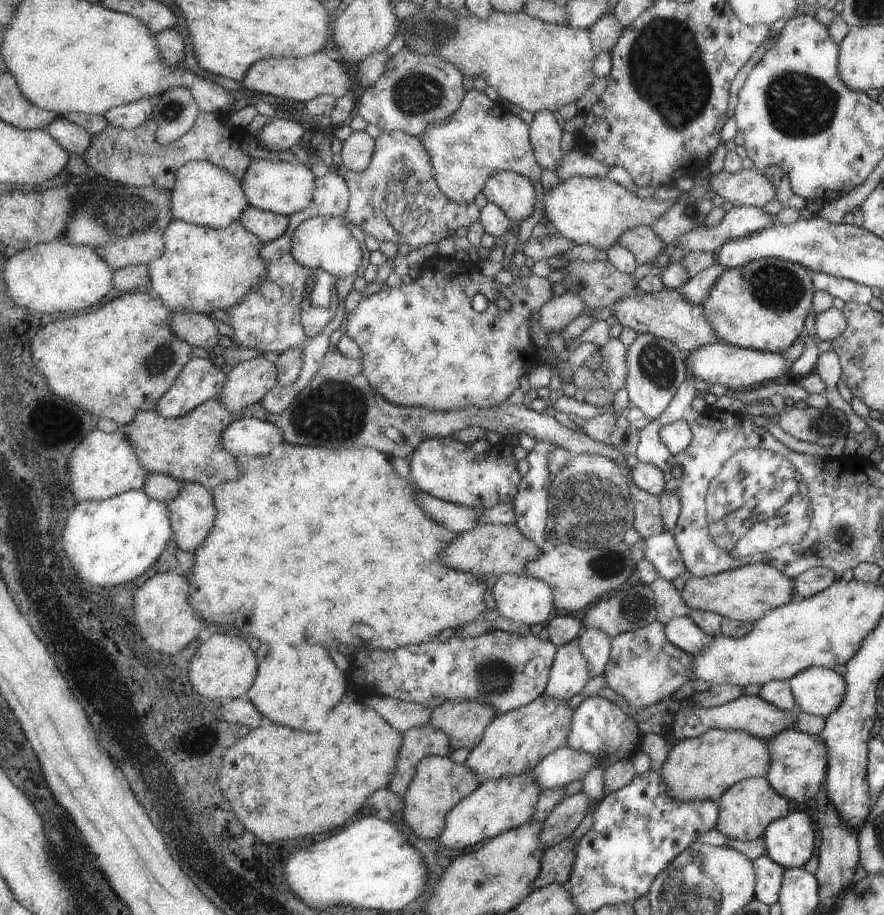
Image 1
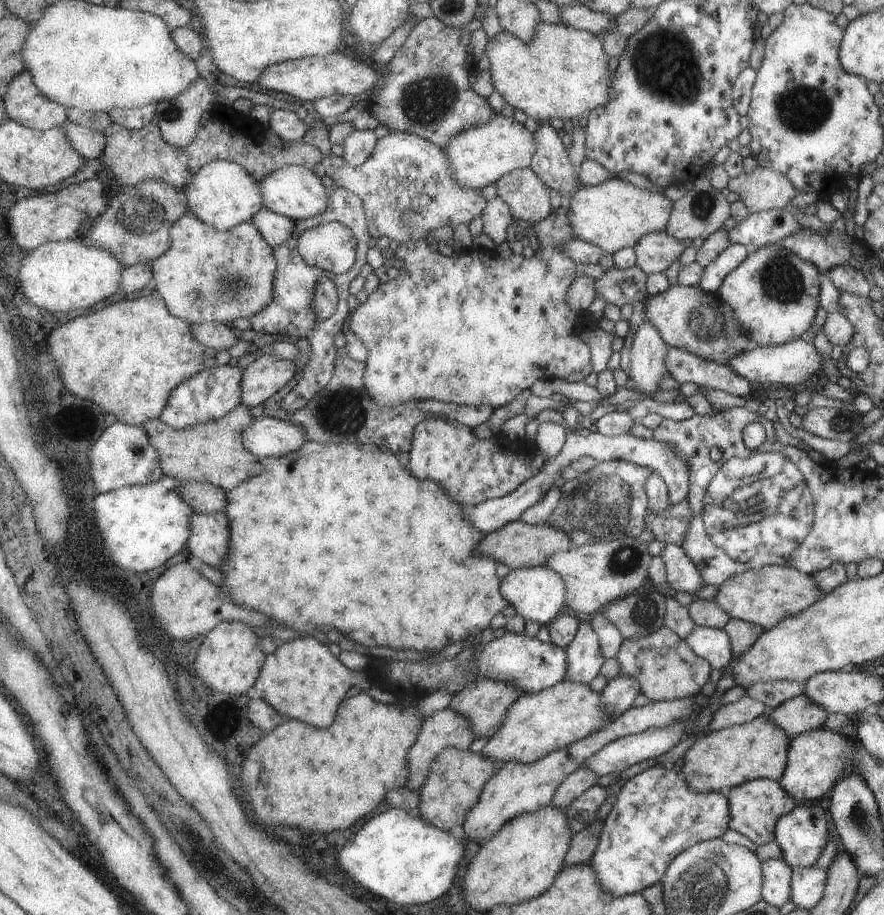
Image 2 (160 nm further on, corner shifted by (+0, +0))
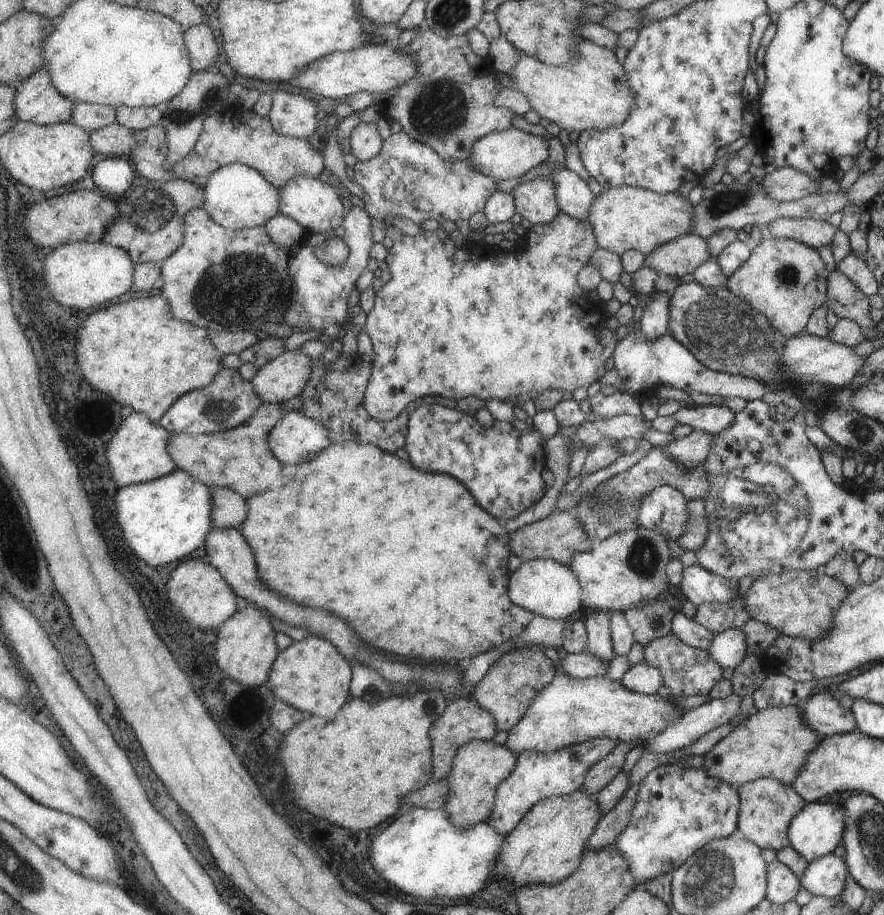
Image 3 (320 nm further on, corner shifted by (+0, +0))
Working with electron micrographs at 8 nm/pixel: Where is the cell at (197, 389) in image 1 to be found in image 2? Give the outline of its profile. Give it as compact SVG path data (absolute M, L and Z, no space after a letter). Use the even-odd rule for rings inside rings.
M217 366L215 369L203 368L193 378L181 382L165 406L160 420L174 428L188 428L199 422L209 422L215 418L223 418L229 412L233 412L241 402L241 382L243 381L243 370L239 366Z

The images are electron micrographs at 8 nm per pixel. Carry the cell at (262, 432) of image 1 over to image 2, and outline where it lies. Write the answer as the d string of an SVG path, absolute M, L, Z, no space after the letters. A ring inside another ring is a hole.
M267 415L255 418L243 432L245 448L258 458L287 456L299 450L305 442L305 428Z

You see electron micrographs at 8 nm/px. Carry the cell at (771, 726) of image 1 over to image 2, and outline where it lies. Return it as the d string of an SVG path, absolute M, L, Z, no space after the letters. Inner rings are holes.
M798 695L767 710L764 715L769 718L769 722L773 726L783 730L785 736L791 740L791 738L801 735L801 732L821 729L821 724L825 723L825 718L829 714L825 712L824 708L811 702L809 698Z

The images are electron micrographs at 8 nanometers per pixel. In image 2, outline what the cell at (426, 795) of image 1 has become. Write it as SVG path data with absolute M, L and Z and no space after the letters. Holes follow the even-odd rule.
M447 748L443 750L433 760L429 778L420 789L419 815L443 832L461 830L462 825L465 824L467 812L479 802L479 796L485 784L488 784L503 766L504 763L493 764L483 754L471 752L468 749Z

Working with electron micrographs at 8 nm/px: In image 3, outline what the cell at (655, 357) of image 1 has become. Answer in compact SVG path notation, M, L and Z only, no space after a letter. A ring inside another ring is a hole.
M653 291L651 302L643 309L638 322L639 332L645 336L647 342L657 340L659 336L668 333L667 316L669 315L669 295Z

